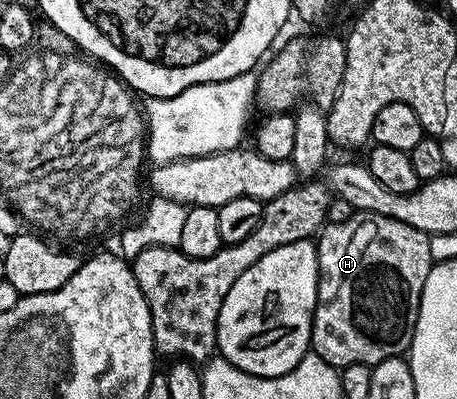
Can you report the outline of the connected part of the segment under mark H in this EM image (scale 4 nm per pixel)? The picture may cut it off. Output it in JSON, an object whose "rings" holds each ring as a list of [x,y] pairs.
{"rings":[[[364,211],[354,214],[348,221],[327,223],[316,236],[316,246],[318,248],[318,296],[316,297],[316,309],[310,334],[310,346],[313,354],[324,357],[324,361],[328,361],[328,365],[339,369],[357,363],[373,365],[385,359],[405,356],[410,350],[410,342],[416,329],[416,321],[420,313],[420,297],[424,293],[424,281],[428,281],[428,273],[435,262],[430,252],[430,236],[420,229],[412,229],[412,225],[404,225],[404,221],[396,221],[392,217],[384,217],[380,213]]]}

